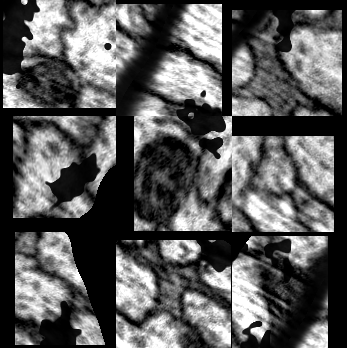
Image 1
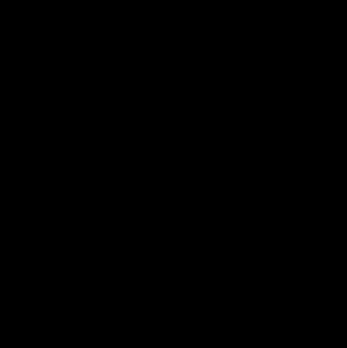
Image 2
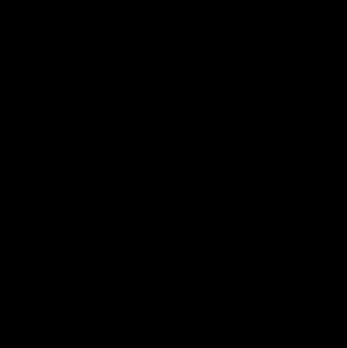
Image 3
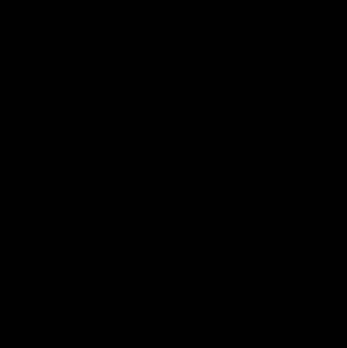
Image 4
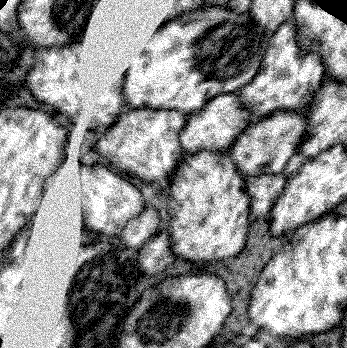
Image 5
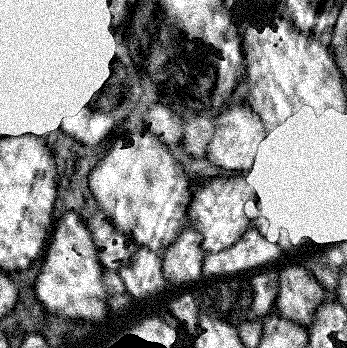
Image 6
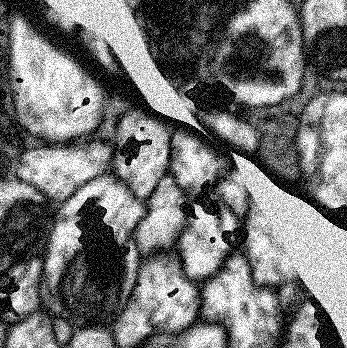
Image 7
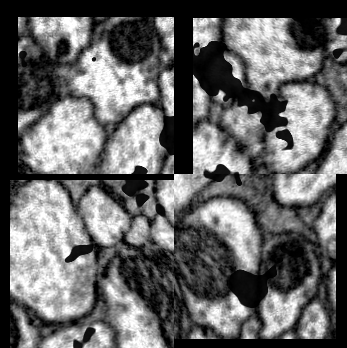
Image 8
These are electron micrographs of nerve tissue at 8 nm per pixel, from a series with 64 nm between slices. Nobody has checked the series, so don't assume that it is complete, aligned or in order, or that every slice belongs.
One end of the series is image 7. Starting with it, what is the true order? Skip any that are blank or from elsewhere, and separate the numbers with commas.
7, 5, 6, 1, 8

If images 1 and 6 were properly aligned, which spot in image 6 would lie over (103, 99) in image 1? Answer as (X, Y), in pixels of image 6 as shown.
(282, 281)

